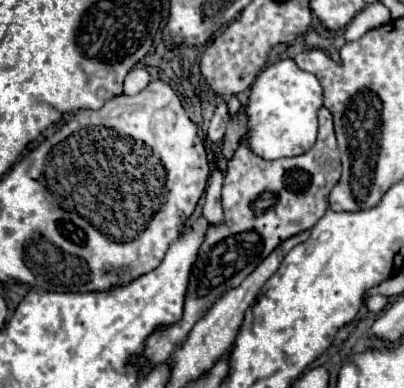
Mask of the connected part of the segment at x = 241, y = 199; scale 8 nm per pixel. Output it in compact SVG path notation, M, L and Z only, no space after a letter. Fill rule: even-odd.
M325 107L319 109L319 131L315 145L299 157L263 161L263 157L255 157L253 149L247 149L245 133L239 139L233 157L227 161L227 175L223 183L223 221L207 227L199 257L191 269L183 305L183 321L179 321L179 325L171 325L171 329L163 329L163 333L155 329L155 333L147 337L147 357L151 357L151 365L167 361L175 347L185 341L193 325L215 305L217 297L223 297L231 287L237 287L279 243L305 229L311 229L327 211L327 197L339 177L339 147L333 133L333 117Z

